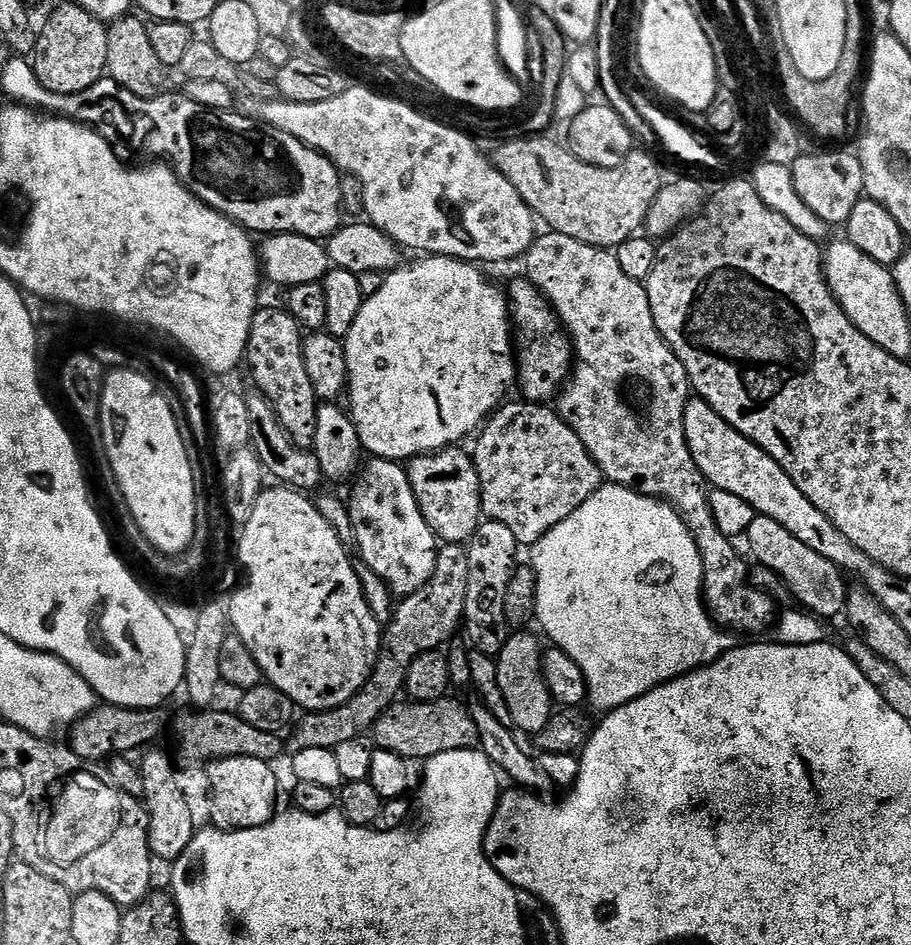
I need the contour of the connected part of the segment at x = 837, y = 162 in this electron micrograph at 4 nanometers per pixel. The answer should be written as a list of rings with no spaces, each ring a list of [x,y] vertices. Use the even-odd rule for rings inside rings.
[[[855,151],[852,152],[812,152],[801,154],[792,164],[794,190],[798,190],[798,198],[825,220],[829,226],[847,225],[850,210],[858,206],[865,195],[862,162]]]

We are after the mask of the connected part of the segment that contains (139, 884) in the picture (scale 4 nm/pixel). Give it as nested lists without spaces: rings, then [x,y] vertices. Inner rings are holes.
[[[12,836],[14,838],[14,856],[17,861],[26,866],[34,866],[38,874],[46,874],[46,878],[54,878],[66,890],[73,894],[82,892],[101,892],[106,894],[113,902],[120,905],[121,909],[127,910],[134,905],[143,902],[153,891],[152,864],[154,857],[148,848],[148,836],[128,836],[126,838],[114,838],[110,844],[106,844],[102,850],[92,854],[86,862],[80,864],[80,870],[50,870],[42,860],[38,860],[34,846],[30,846],[30,840],[34,836]]]

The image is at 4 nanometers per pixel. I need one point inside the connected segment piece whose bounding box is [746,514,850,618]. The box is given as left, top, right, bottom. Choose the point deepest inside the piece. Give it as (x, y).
(818, 587)

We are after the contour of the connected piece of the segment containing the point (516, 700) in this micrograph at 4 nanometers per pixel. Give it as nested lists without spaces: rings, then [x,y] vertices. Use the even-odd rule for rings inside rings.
[[[524,630],[509,635],[506,646],[494,657],[497,666],[497,684],[502,690],[502,698],[506,698],[506,707],[510,709],[513,725],[524,732],[535,734],[550,722],[554,714],[554,701],[546,686],[544,677],[544,658],[542,647]]]

